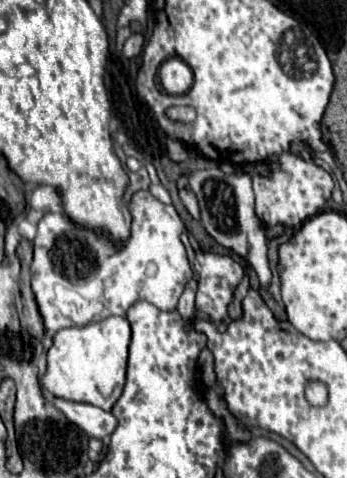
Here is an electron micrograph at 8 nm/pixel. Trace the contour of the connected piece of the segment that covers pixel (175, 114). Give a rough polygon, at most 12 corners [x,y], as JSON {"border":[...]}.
{"border":[[173,106],[167,116],[171,120],[191,122],[193,108]]}

